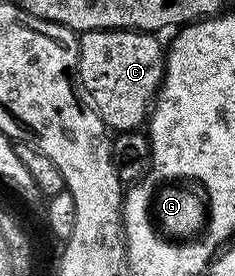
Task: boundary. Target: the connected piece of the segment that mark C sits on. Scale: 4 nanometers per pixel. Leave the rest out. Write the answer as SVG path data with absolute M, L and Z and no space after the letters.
M84 32L78 41L78 73L107 129L132 132L147 123L162 86L164 44L149 32Z

